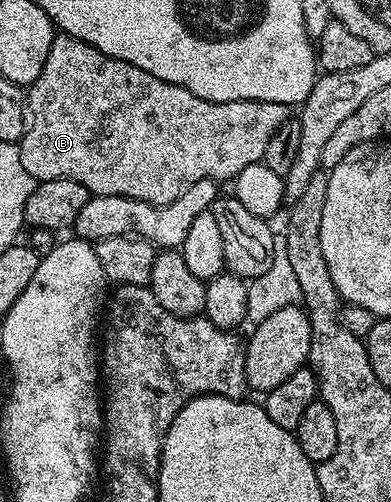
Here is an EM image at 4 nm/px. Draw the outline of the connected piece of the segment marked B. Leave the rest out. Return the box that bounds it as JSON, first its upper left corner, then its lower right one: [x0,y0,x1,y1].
[19,35,291,205]

